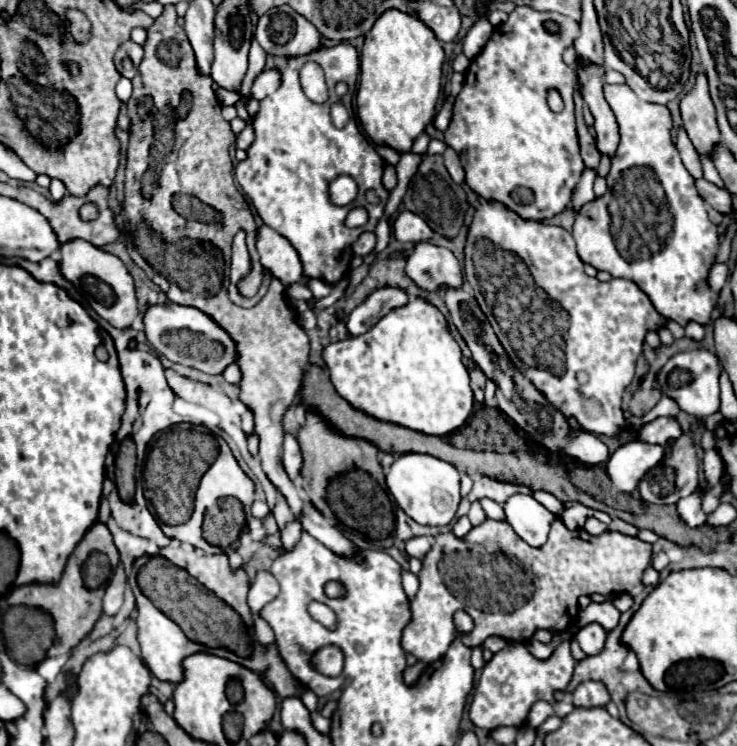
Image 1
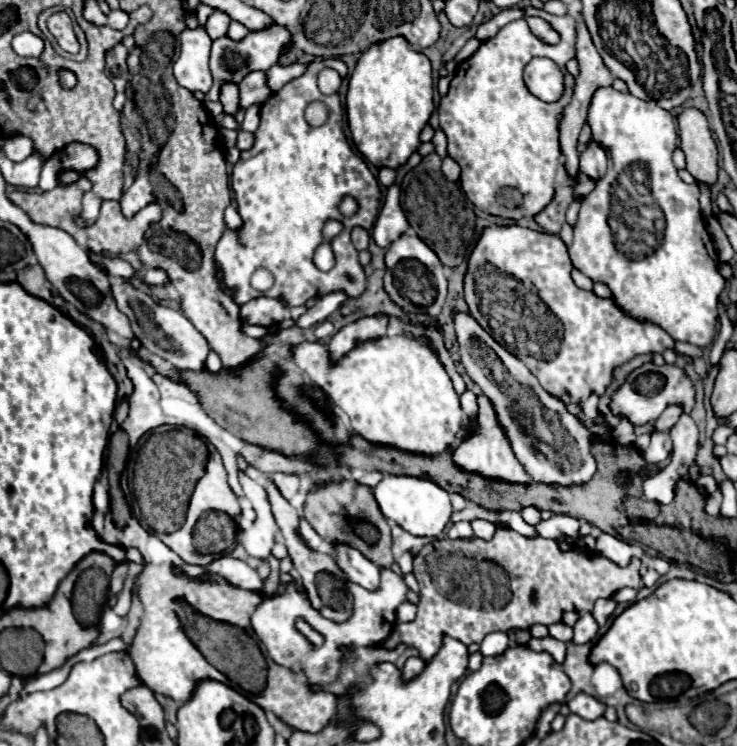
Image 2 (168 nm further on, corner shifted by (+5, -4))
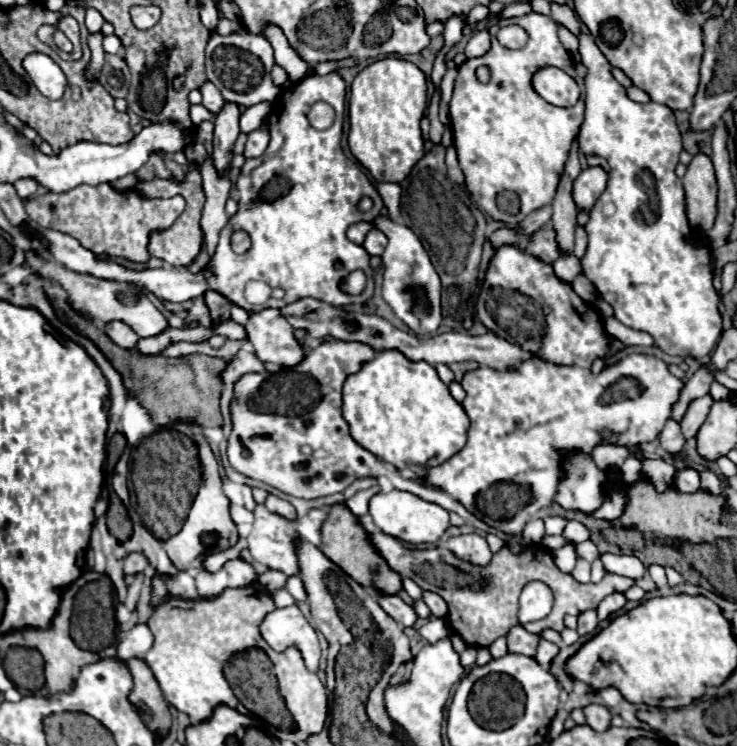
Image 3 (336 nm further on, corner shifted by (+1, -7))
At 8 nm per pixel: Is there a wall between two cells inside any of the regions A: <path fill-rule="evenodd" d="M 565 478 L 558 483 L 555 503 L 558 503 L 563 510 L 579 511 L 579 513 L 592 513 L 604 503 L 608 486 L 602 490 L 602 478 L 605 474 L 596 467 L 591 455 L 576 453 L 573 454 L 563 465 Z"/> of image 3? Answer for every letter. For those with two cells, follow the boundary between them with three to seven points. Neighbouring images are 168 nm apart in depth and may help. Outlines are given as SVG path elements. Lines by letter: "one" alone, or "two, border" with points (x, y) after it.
A: one

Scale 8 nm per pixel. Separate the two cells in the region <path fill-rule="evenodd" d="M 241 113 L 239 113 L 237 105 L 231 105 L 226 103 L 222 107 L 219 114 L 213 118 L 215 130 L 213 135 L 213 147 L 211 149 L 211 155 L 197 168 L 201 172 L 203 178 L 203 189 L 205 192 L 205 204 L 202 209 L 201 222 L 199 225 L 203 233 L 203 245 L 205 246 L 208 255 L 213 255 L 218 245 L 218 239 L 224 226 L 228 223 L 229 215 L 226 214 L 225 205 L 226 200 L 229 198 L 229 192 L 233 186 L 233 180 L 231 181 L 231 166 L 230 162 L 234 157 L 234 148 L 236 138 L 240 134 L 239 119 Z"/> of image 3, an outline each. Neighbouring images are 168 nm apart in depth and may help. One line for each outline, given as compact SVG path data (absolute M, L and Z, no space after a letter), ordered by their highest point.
M226 103L226 105L222 107L221 112L213 118L215 130L213 135L213 147L209 157L211 158L211 165L214 165L215 173L217 173L219 177L225 177L225 175L231 174L232 169L230 162L232 162L235 155L232 148L234 148L236 138L238 138L241 132L239 126L240 115L241 113L239 113L237 105Z
M210 157L197 168L201 172L205 192L205 204L199 225L203 233L203 245L208 255L213 255L218 245L219 235L228 223L229 215L226 214L224 208L233 186L233 180L230 184L230 180L228 180L231 179L230 175L219 177L215 173L214 165L211 165Z

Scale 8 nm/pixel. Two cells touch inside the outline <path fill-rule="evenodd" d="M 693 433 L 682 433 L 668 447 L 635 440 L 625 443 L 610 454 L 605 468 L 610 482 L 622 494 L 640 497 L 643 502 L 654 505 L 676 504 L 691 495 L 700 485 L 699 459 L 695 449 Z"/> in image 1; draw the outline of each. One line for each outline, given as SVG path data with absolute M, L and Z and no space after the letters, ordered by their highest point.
M682 433L673 443L668 445L667 455L655 467L647 471L640 479L637 495L643 502L654 505L676 504L684 497L691 495L700 485L699 459L695 449L693 433Z
M635 440L625 443L610 454L605 468L610 482L622 494L635 495L640 479L667 455L664 445Z

